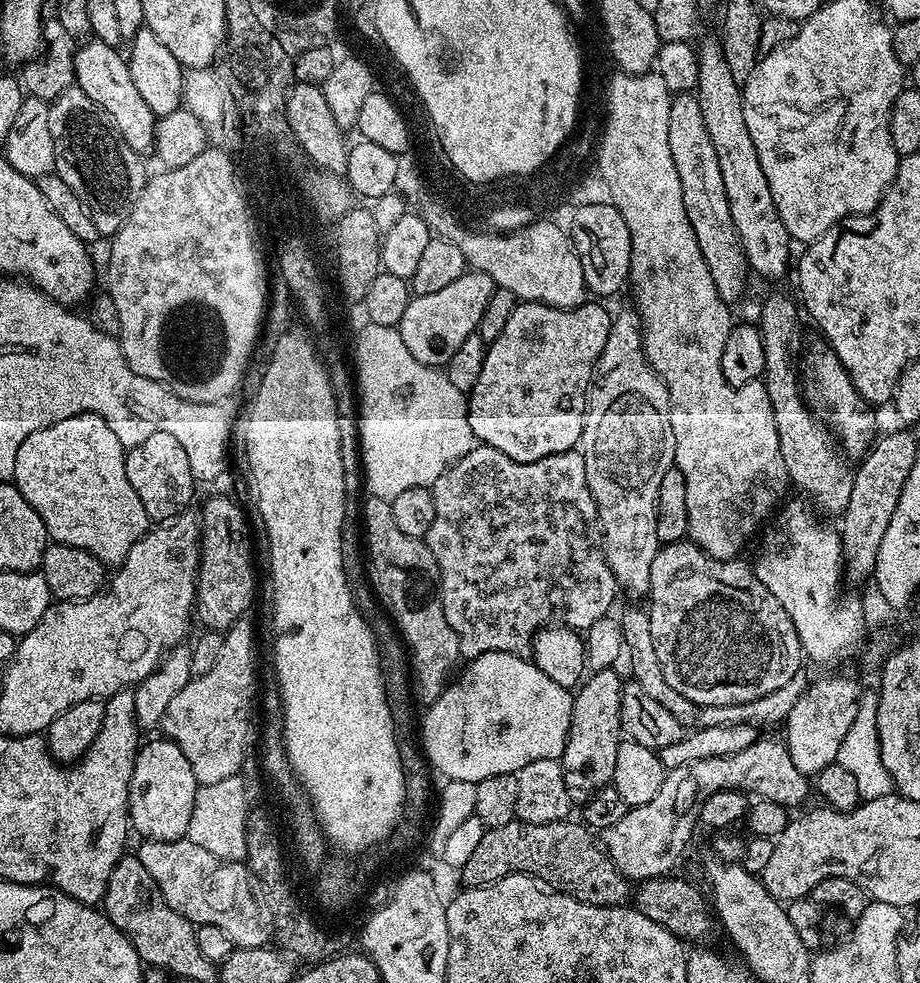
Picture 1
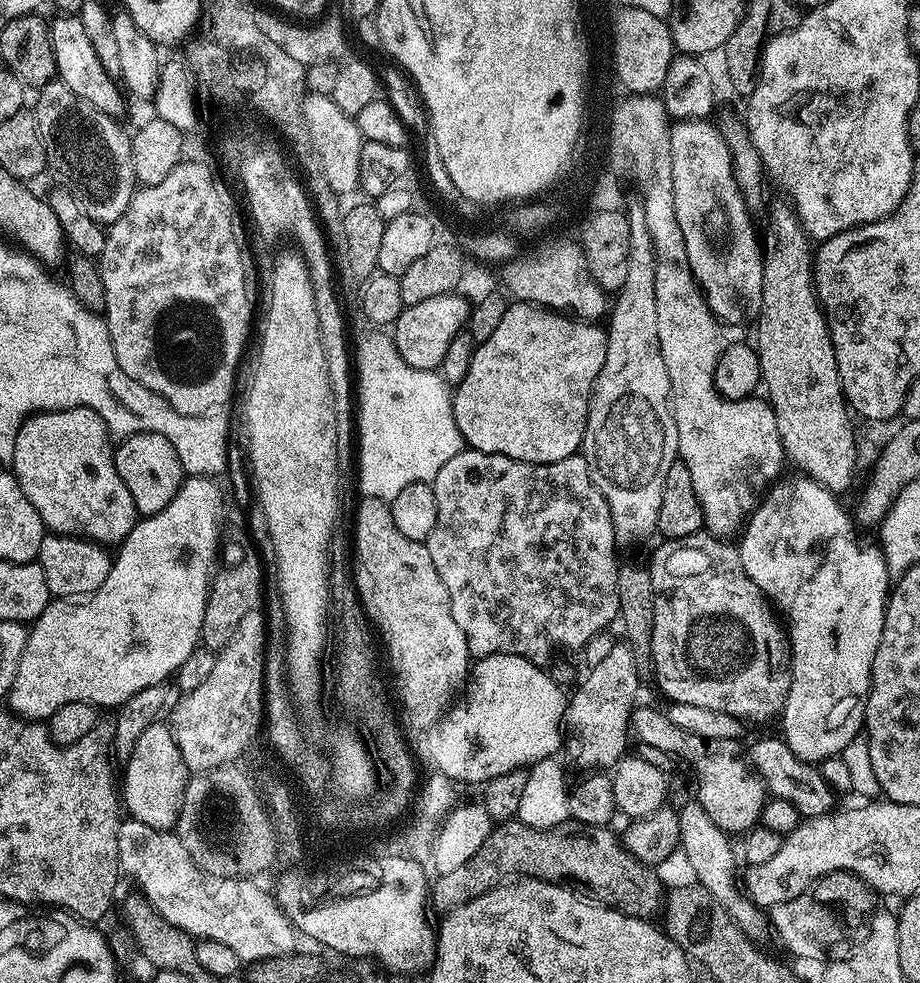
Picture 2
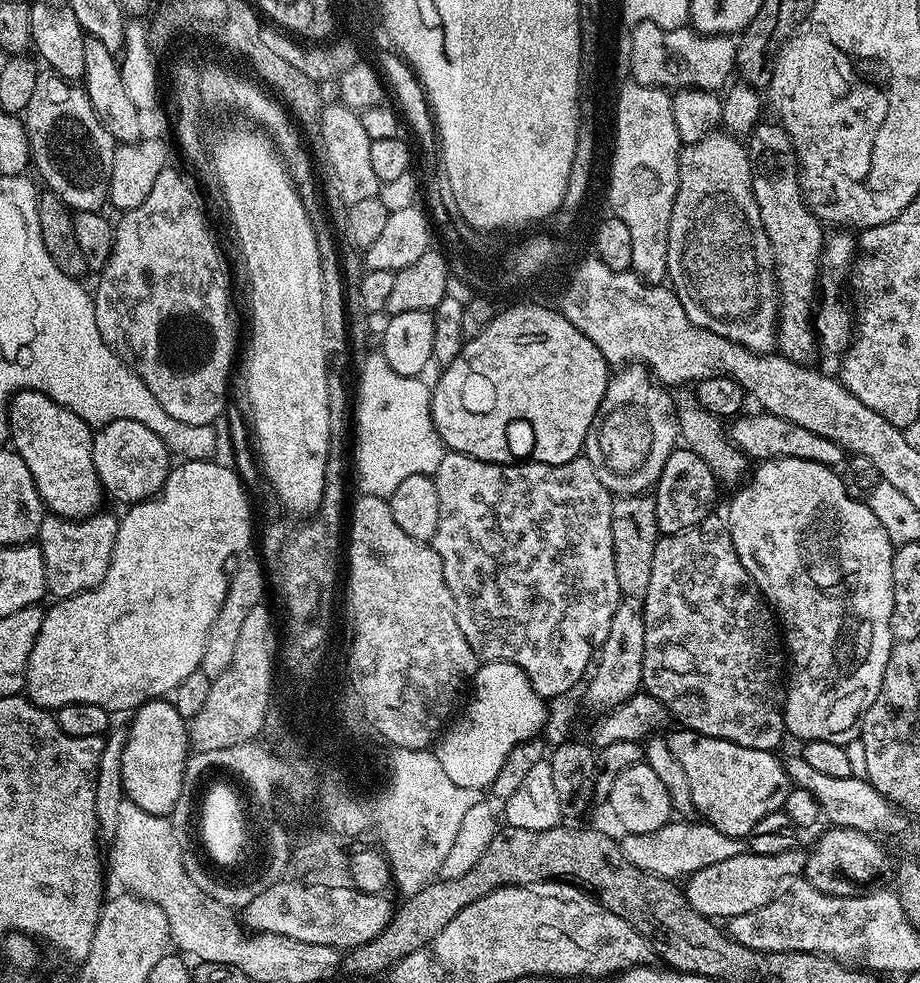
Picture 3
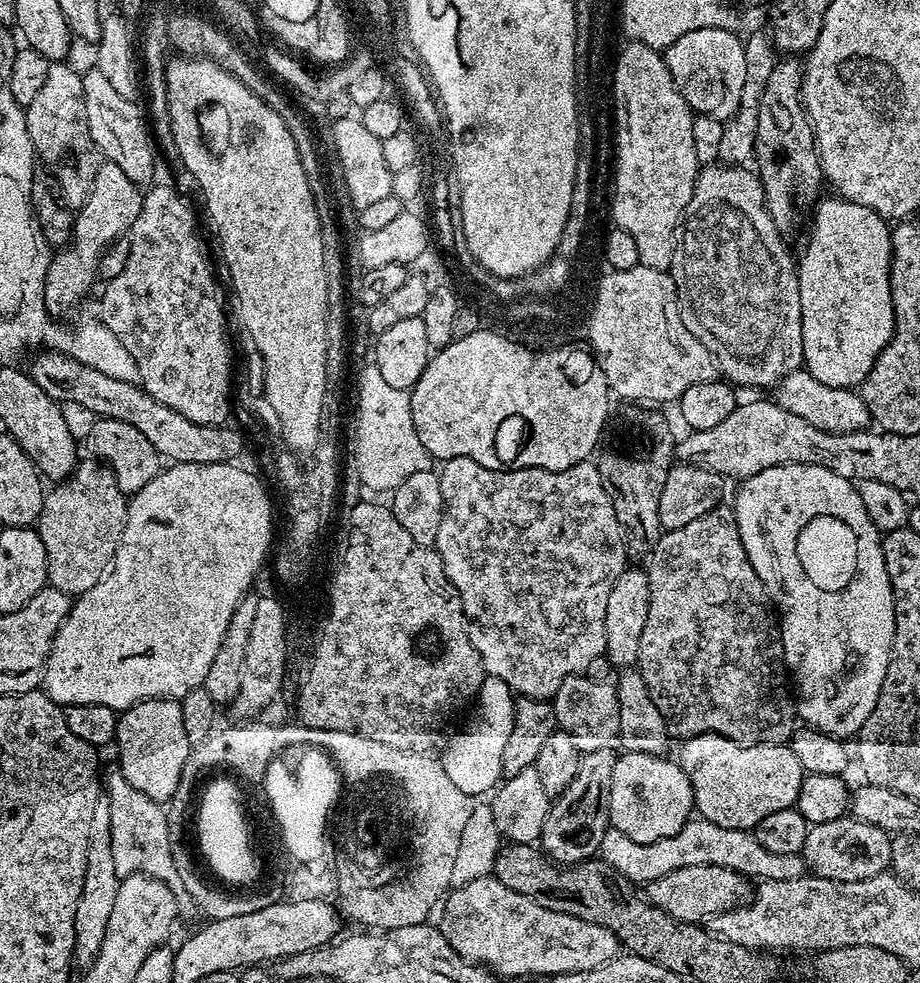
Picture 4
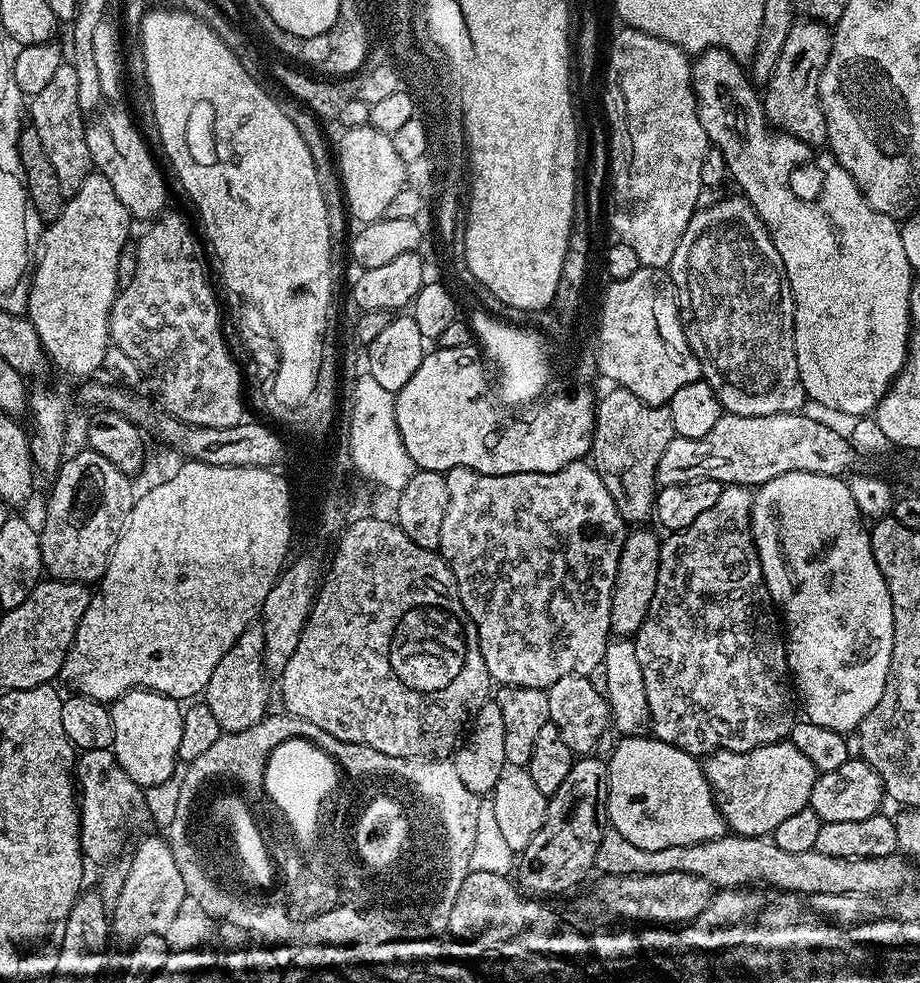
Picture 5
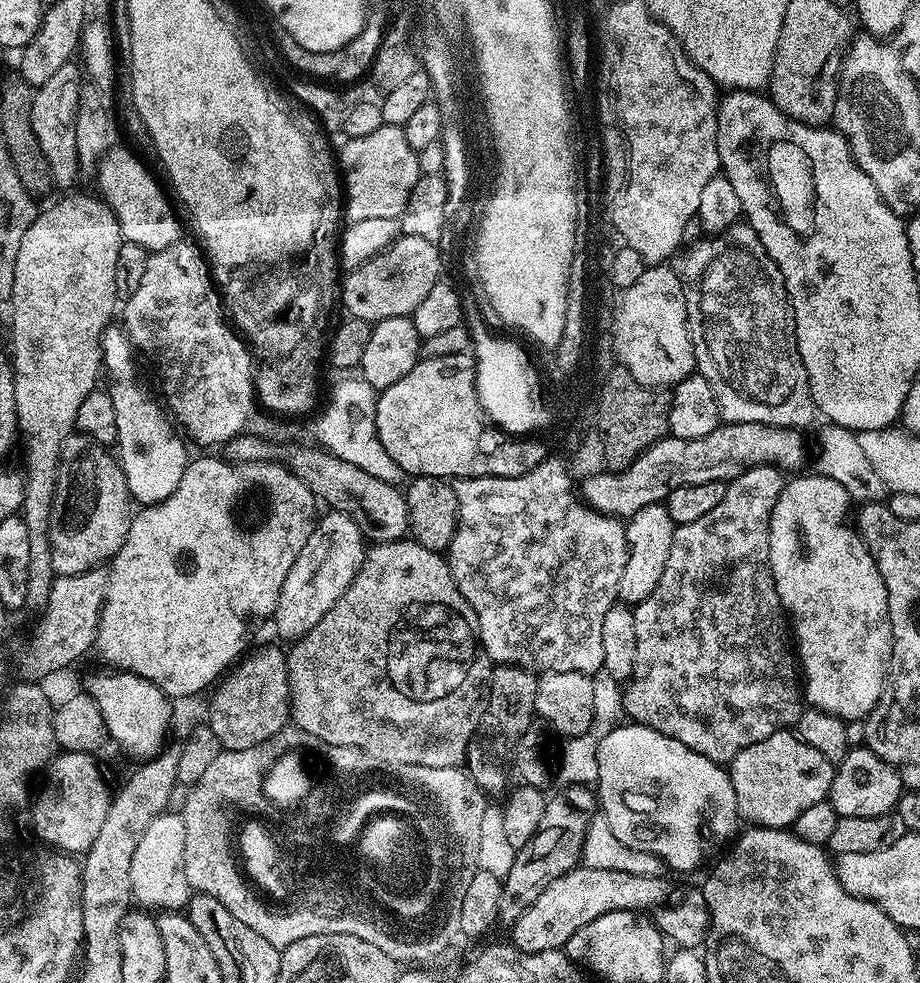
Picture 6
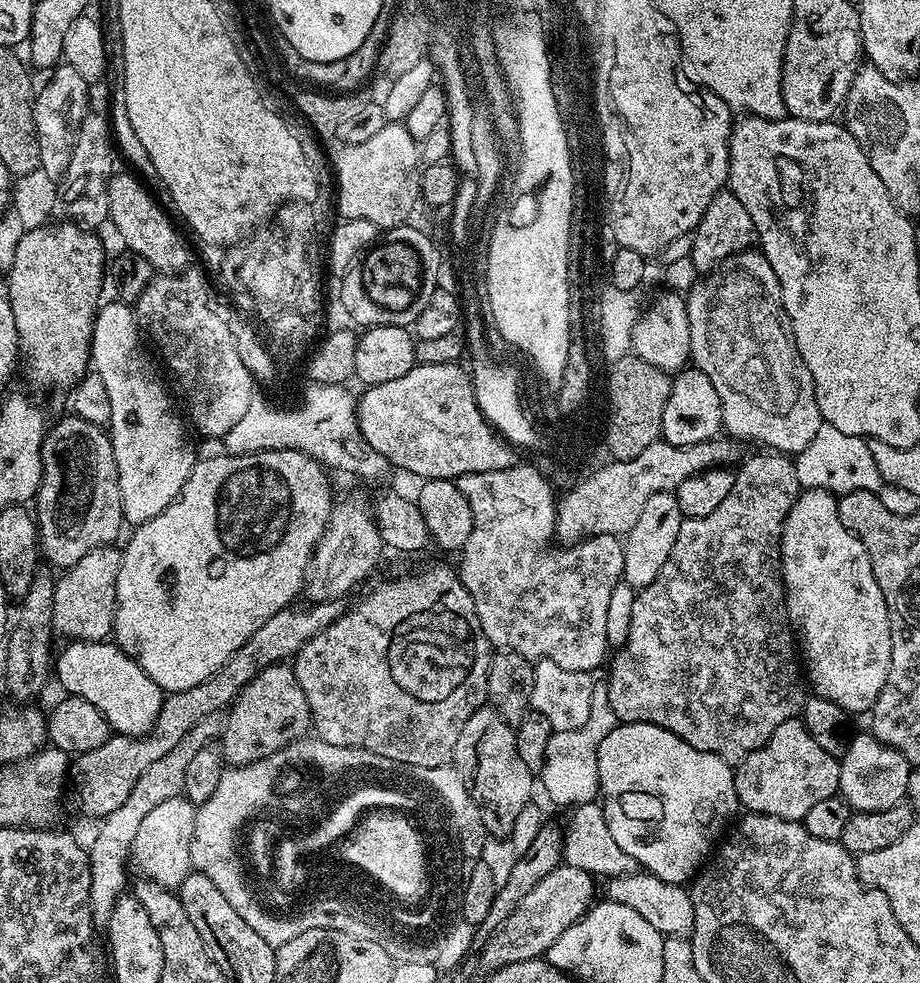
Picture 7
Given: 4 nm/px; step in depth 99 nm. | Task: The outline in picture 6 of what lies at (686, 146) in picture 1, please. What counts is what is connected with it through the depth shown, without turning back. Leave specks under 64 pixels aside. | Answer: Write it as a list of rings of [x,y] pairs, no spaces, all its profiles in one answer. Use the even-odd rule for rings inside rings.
[[[746,222],[731,224],[724,232],[717,232],[709,235],[708,240],[700,240],[684,256],[684,268],[679,269],[681,280],[684,281],[684,309],[688,315],[688,333],[692,339],[692,349],[696,359],[695,371],[710,382],[710,390],[714,390],[714,398],[720,407],[721,417],[727,423],[741,424],[742,422],[754,422],[755,424],[769,424],[779,428],[807,429],[807,424],[812,419],[817,419],[816,403],[810,394],[810,382],[806,374],[806,366],[802,366],[802,358],[798,354],[798,342],[796,341],[796,323],[792,313],[792,304],[788,301],[788,291],[784,285],[784,279],[780,268],[766,254],[766,246],[754,234],[754,230]]]

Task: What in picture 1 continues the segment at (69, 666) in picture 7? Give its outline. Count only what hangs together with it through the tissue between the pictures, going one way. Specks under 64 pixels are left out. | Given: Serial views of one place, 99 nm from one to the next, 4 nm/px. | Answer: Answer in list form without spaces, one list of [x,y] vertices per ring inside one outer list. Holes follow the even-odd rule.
[[[167,738],[152,740],[137,751],[134,774],[128,787],[128,818],[133,829],[141,832],[144,840],[182,840],[187,837],[190,813],[194,810],[197,782],[186,756],[178,750],[176,743]]]

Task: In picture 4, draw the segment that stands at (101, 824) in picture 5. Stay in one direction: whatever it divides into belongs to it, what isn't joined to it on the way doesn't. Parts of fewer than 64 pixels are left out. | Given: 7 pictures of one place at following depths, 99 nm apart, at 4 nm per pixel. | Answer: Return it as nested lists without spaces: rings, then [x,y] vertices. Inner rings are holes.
[[[118,770],[106,776],[106,799],[110,806],[110,834],[114,850],[114,870],[123,878],[141,872],[158,878],[169,888],[180,888],[180,875],[172,853],[172,831],[168,825],[165,805],[158,800],[146,798],[142,790],[134,790],[130,782]]]

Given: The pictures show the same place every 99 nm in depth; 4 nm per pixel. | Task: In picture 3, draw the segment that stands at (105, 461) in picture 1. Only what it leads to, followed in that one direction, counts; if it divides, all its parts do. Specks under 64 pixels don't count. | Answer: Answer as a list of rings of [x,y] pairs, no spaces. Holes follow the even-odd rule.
[[[27,388],[8,401],[8,431],[11,447],[34,474],[34,486],[38,486],[51,515],[83,520],[101,511],[106,493],[94,468],[94,432],[81,416],[55,404],[46,394]]]

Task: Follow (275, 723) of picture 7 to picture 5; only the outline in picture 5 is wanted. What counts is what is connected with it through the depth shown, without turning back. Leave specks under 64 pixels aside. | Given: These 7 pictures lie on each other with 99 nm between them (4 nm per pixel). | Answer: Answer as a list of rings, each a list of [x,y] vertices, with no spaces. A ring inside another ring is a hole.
[[[254,622],[241,634],[238,642],[226,650],[222,662],[218,662],[214,674],[210,674],[210,682],[202,693],[203,703],[210,706],[221,733],[246,730],[265,717],[270,708],[267,678],[264,666],[264,629]]]

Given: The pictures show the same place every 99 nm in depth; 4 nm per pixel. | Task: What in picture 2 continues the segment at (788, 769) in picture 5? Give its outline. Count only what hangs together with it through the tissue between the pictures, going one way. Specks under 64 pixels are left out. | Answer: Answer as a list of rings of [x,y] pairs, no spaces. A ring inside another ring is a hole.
[[[643,706],[633,711],[631,727],[637,741],[661,746],[673,744],[670,748],[672,756],[692,763],[692,772],[696,775],[695,799],[700,801],[702,810],[710,814],[714,826],[729,834],[735,832],[744,834],[757,827],[766,803],[766,787],[763,777],[746,759],[745,749],[744,752],[740,749],[739,739],[703,740],[674,726],[668,716],[661,711],[651,712]]]

